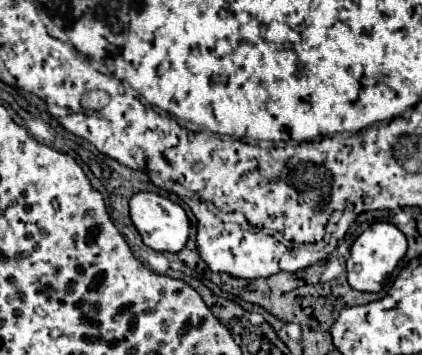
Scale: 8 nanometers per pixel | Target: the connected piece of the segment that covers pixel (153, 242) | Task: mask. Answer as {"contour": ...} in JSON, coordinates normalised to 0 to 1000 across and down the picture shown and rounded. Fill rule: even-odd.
{"contour":[[[327,541],[308,558],[303,580],[308,580],[313,631],[332,654],[346,693],[355,693],[370,710],[408,710],[408,715],[436,699],[445,676],[445,654],[450,654],[450,620],[427,575],[365,541]]]}

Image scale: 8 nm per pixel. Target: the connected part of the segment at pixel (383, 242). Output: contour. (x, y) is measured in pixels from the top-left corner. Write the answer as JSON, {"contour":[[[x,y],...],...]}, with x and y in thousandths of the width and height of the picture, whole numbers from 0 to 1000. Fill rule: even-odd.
{"contour":[[[891,625],[872,637],[834,687],[834,715],[825,727],[825,794],[839,817],[853,823],[900,823],[910,794],[924,783],[943,738],[962,715],[962,665],[919,625]]]}

